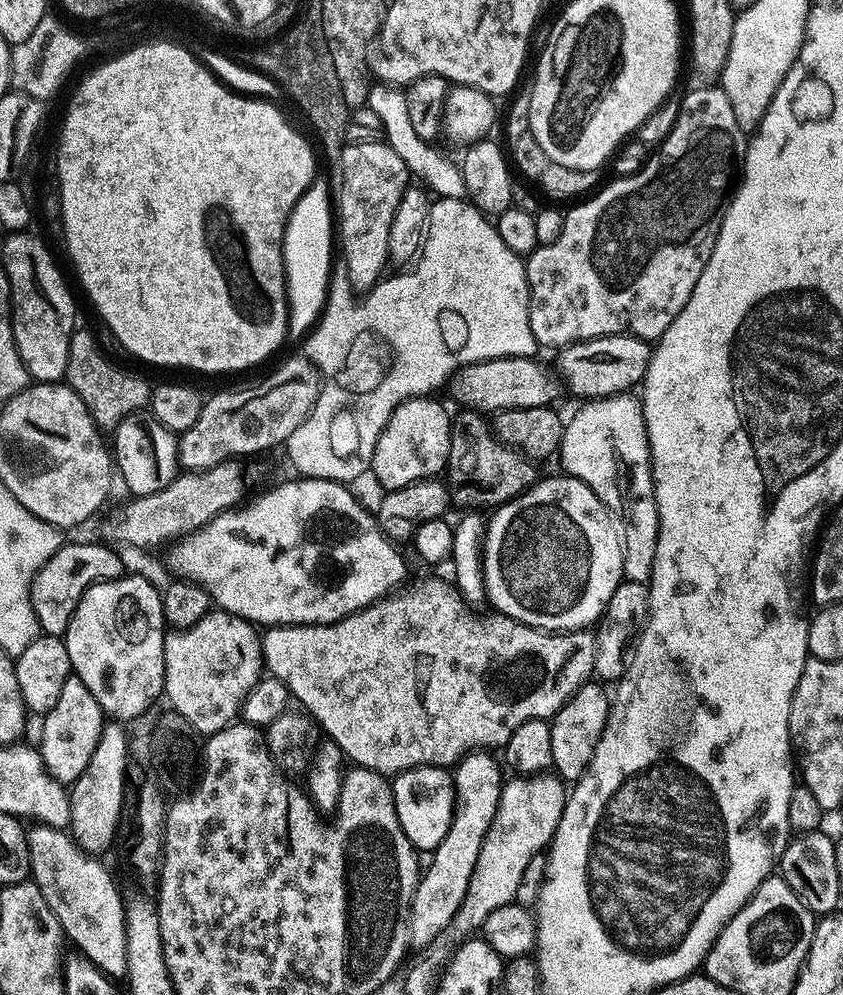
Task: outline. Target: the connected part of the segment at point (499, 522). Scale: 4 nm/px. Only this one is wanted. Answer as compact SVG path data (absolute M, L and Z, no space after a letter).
M559 474L552 476L549 480L537 479L536 483L525 488L519 496L509 500L508 503L500 505L491 513L487 521L484 537L482 539L482 561L484 564L484 590L487 603L492 603L497 613L517 620L519 624L529 624L531 628L547 630L553 634L567 634L577 630L588 630L599 621L604 614L606 602L610 602L610 594L620 584L624 574L624 545L622 543L622 532L614 519L613 513L608 507L589 490L586 485L575 476Z

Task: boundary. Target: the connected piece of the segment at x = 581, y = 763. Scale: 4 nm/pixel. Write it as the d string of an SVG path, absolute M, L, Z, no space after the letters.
M596 682L583 684L577 688L574 695L556 711L550 723L550 750L552 751L552 765L555 775L565 782L575 782L583 776L588 763L594 758L594 750L600 741L602 730L608 721L610 707L609 693L604 693Z

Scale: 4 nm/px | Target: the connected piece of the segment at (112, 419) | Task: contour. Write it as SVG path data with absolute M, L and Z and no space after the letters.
M73 331L70 338L72 352L68 356L68 370L66 383L68 387L75 390L78 398L88 408L92 415L92 423L97 429L115 430L123 420L129 419L139 408L147 409L150 404L153 385L147 384L136 372L127 372L116 364L111 364L106 357L100 353L96 340L88 332Z

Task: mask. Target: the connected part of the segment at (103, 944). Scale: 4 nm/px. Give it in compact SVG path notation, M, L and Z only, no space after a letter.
M32 826L27 829L28 849L32 870L32 883L42 890L42 898L54 910L65 937L81 948L85 957L105 976L123 977L128 971L124 910L126 902L120 898L112 876L99 864L99 859L84 853L67 831L49 826Z

